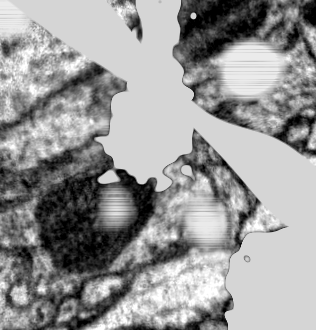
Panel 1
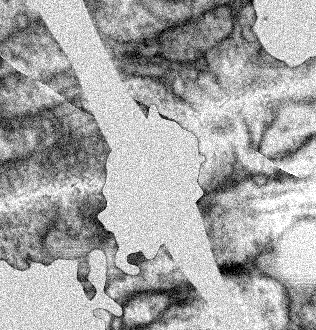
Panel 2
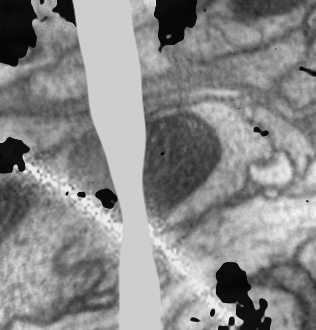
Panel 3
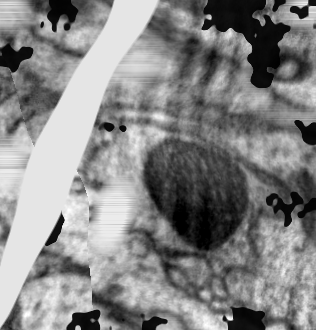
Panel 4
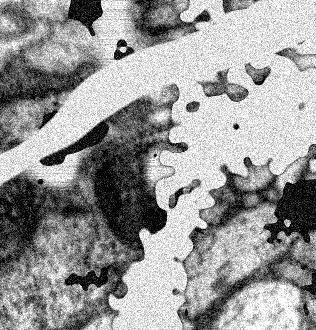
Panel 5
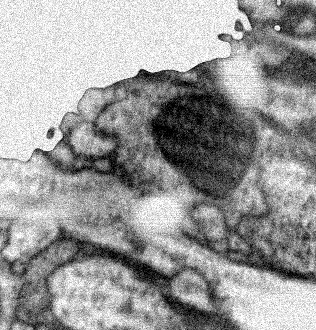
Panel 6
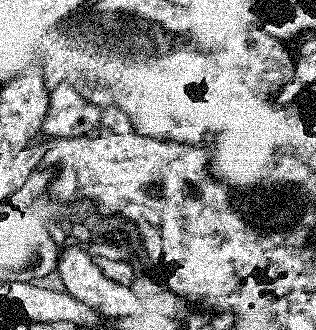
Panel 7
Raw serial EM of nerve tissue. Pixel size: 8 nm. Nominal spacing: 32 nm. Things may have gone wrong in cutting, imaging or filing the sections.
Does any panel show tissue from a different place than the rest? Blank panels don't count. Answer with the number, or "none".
7

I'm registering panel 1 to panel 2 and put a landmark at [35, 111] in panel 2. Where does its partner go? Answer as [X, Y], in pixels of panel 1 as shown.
[26, 163]

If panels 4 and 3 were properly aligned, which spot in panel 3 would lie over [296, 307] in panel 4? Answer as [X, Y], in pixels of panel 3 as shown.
[5, 304]

